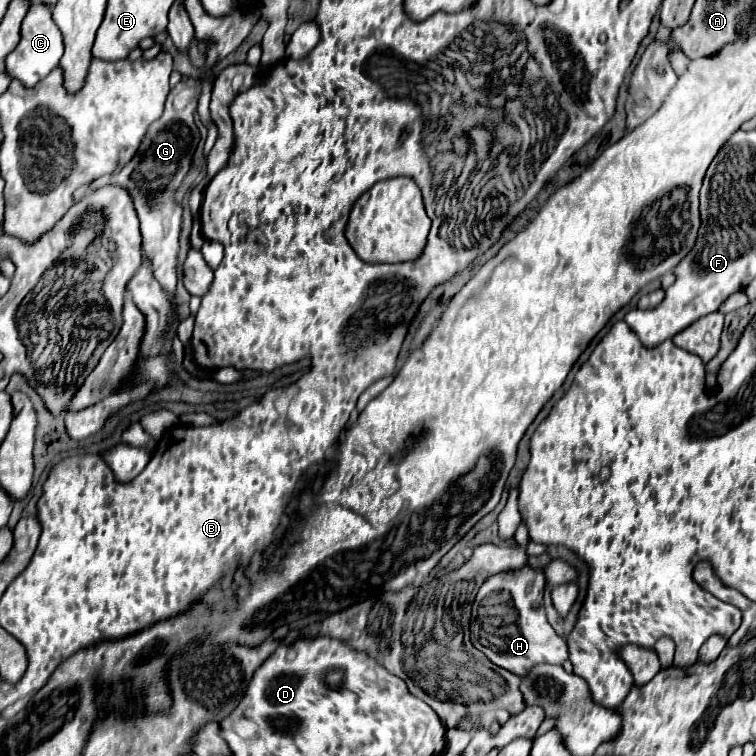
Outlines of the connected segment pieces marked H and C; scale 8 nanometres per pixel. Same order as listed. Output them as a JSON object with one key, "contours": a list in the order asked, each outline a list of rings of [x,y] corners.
{"contours":[[[[524,566],[522,570],[508,570],[490,576],[478,590],[472,616],[470,616],[470,636],[474,648],[478,648],[496,666],[522,676],[530,672],[536,664],[562,664],[568,660],[568,644],[560,638],[546,620],[542,606],[546,578],[540,568]]],[[[34,2],[22,22],[18,46],[4,60],[6,62],[4,72],[12,80],[18,80],[22,86],[32,88],[58,66],[60,58],[62,58],[62,32],[54,26],[54,20],[50,18],[50,6],[42,6],[42,2]]]]}

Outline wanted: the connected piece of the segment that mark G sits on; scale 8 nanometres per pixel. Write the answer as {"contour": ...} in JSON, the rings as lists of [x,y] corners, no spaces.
{"contour":[[[192,80],[180,82],[176,88],[172,88],[166,98],[164,114],[150,126],[136,156],[122,168],[118,176],[102,176],[96,182],[96,186],[116,184],[130,190],[140,220],[142,256],[150,260],[154,278],[168,290],[174,290],[178,282],[178,238],[182,228],[182,206],[174,200],[174,196],[186,180],[192,164],[192,154],[200,142],[200,132],[194,124],[198,98],[200,84],[192,86]]]}

